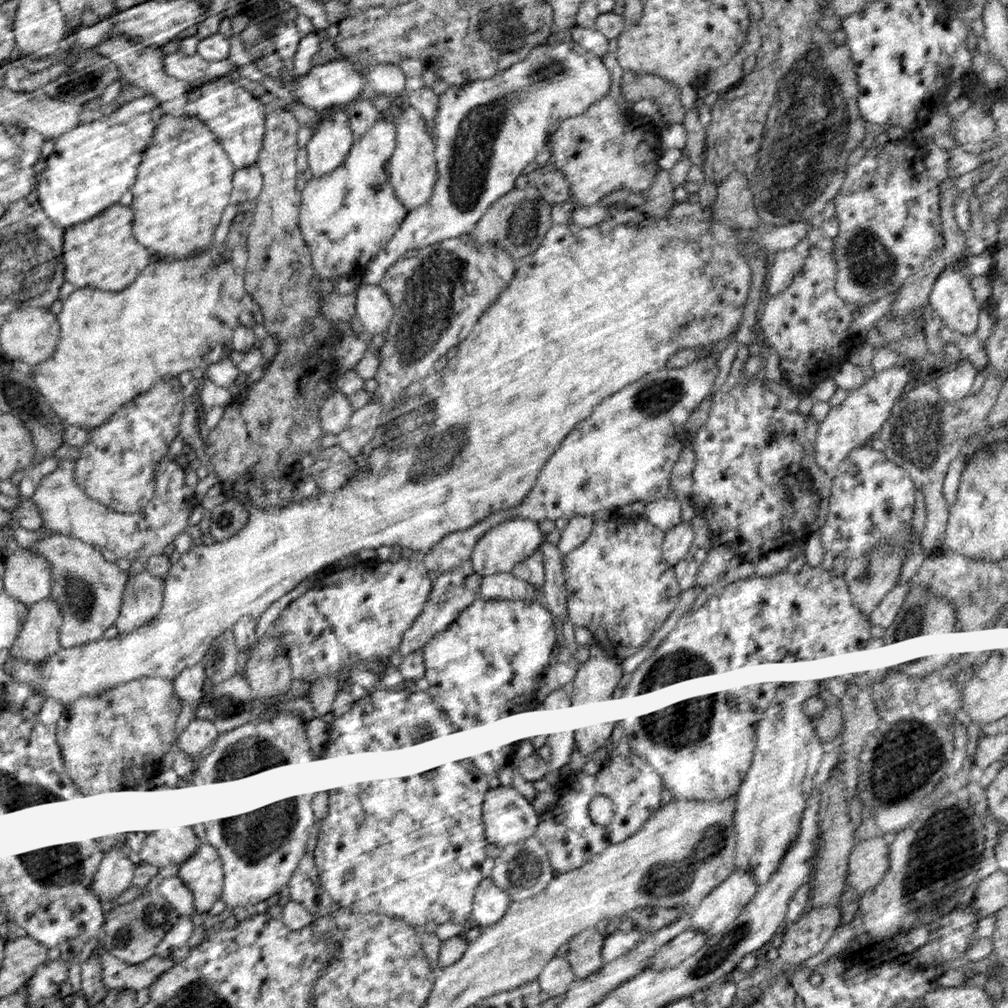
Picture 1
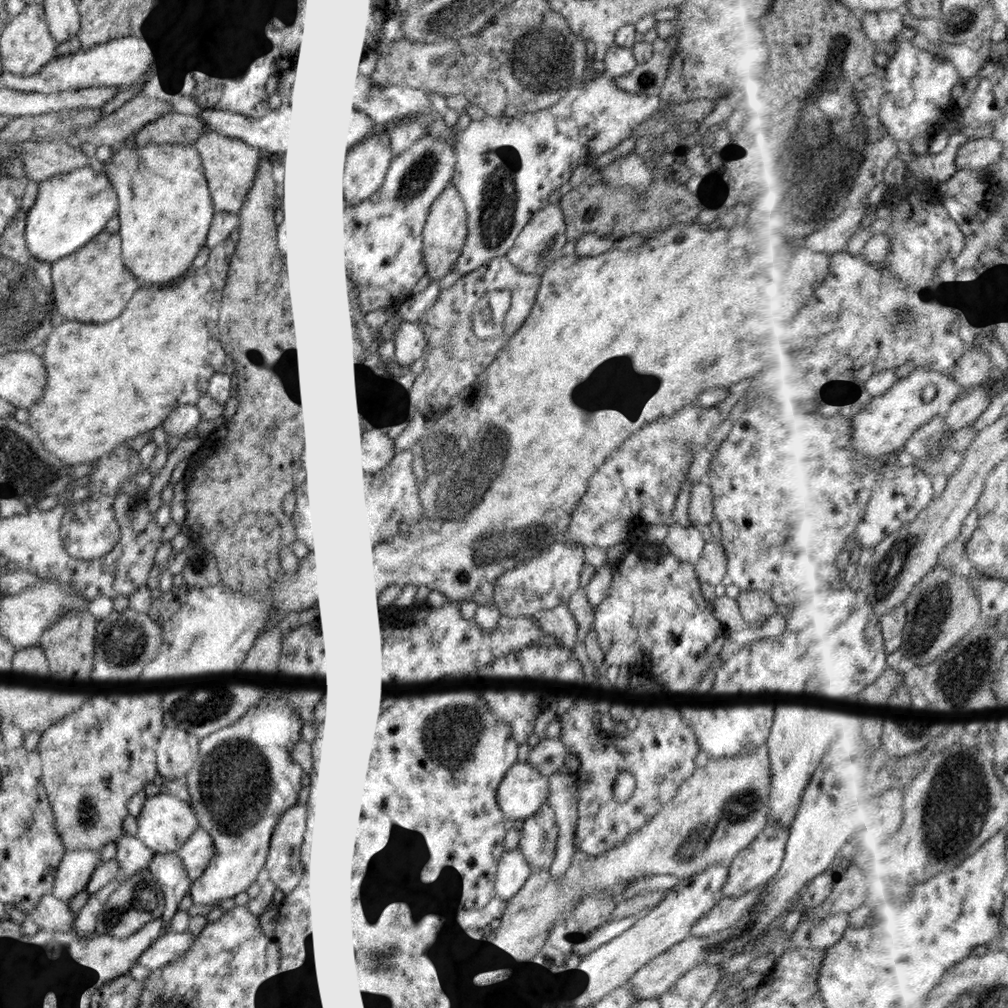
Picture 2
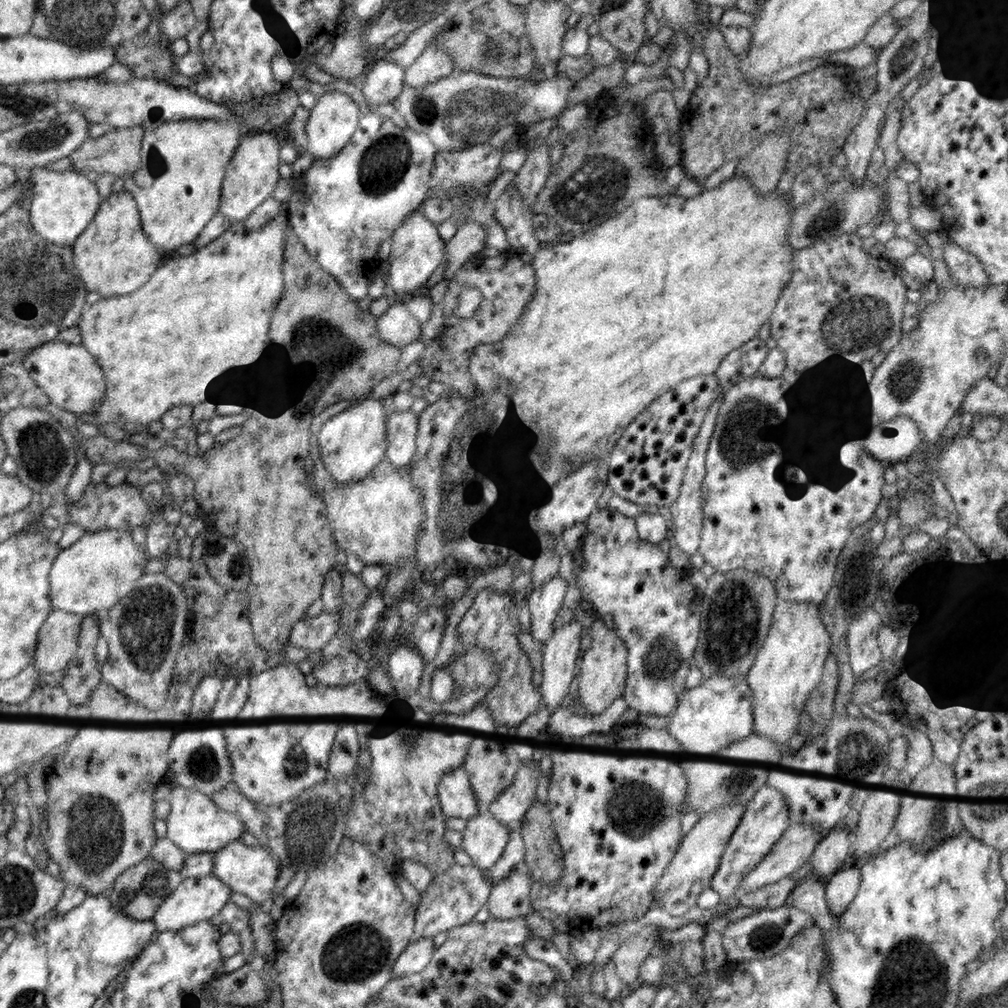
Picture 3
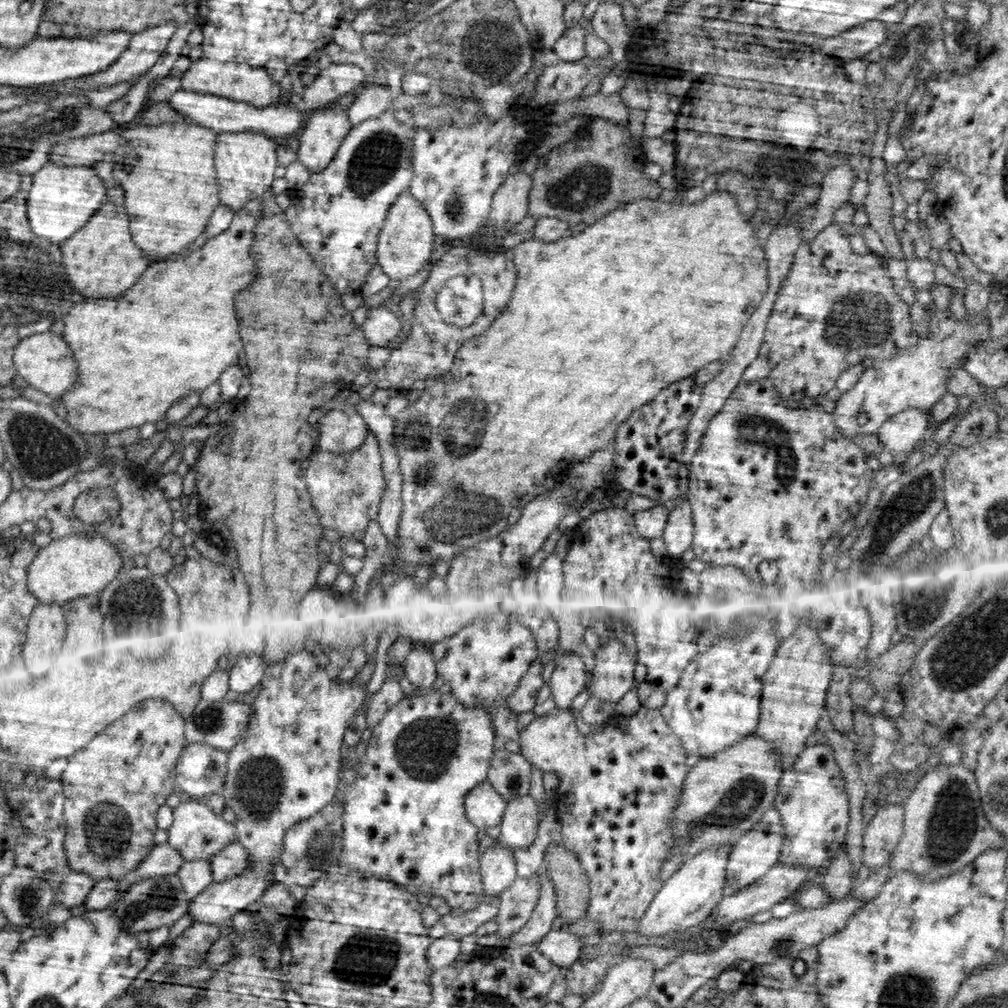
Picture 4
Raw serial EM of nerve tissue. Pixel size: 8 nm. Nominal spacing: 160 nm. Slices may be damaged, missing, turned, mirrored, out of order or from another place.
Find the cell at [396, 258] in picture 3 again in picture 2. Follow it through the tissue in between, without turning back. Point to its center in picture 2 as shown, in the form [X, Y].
[444, 238]

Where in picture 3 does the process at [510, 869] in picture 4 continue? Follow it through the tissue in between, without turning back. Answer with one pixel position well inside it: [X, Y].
[485, 838]

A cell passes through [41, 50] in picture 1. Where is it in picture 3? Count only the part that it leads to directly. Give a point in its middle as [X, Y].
[7, 11]

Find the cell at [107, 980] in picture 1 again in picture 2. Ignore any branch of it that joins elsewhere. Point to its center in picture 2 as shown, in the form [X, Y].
[172, 946]

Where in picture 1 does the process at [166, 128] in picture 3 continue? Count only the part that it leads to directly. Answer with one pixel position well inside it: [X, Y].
[185, 179]

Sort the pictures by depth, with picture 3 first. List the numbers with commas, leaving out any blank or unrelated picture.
3, 4, 2, 1

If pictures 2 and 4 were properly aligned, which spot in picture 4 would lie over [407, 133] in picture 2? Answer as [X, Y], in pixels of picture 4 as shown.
[362, 122]

